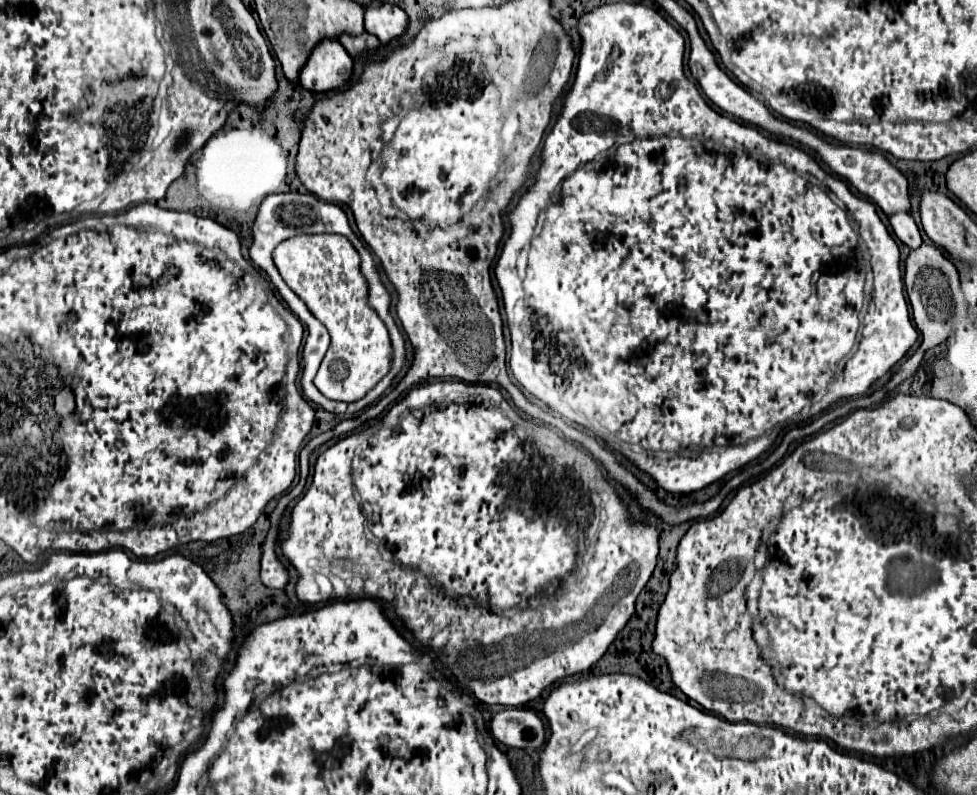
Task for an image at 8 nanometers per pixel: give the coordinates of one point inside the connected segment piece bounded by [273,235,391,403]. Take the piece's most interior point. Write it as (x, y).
(323, 270)

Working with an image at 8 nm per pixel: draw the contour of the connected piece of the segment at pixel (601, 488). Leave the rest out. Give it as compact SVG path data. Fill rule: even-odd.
M435 381L435 383L425 383L421 387L411 389L407 397L387 413L385 427L379 427L373 435L363 435L363 433L365 431L359 433L359 445L357 445L357 433L355 433L345 439L339 439L333 447L329 447L319 455L315 463L313 483L303 495L303 499L295 505L291 515L291 525L285 531L285 537L281 541L285 557L299 571L297 595L301 601L321 603L329 599L355 599L355 597L367 595L367 597L391 603L397 615L411 629L415 639L421 645L433 649L431 653L453 671L459 685L469 689L471 693L475 693L479 701L489 705L505 705L505 707L525 705L537 699L555 681L583 673L603 657L607 647L613 643L617 633L625 627L625 623L633 615L635 599L655 569L655 561L659 553L659 531L651 525L631 523L625 507L617 499L614 493L616 491L604 470L601 466L599 468L599 463L589 453L579 451L573 443L565 441L563 436L551 431L549 427L523 419L516 408L503 399L499 389L489 385L465 385L461 381ZM353 453L355 453L355 485L353 485L353 469L351 469ZM363 515L367 517L367 527L369 531L373 531L375 539L381 541L389 553L393 553L393 561L385 561L379 553L379 547L375 547L375 543L365 537ZM331 565L341 565L343 571L349 571L353 575L351 581L333 575ZM319 575L325 575L331 581L331 591L321 591L317 583ZM429 579L431 581L435 579L437 585L431 585Z

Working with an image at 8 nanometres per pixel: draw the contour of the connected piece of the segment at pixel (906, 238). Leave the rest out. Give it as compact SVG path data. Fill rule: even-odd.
M895 213L889 217L891 227L895 231L895 235L909 247L909 249L917 249L923 241L921 241L921 233L919 227L915 225L913 217L909 213Z

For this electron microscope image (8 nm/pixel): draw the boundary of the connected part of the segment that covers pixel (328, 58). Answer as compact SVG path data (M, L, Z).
M335 39L323 41L311 53L307 65L301 69L301 85L311 93L327 93L349 83L353 73L353 59Z

